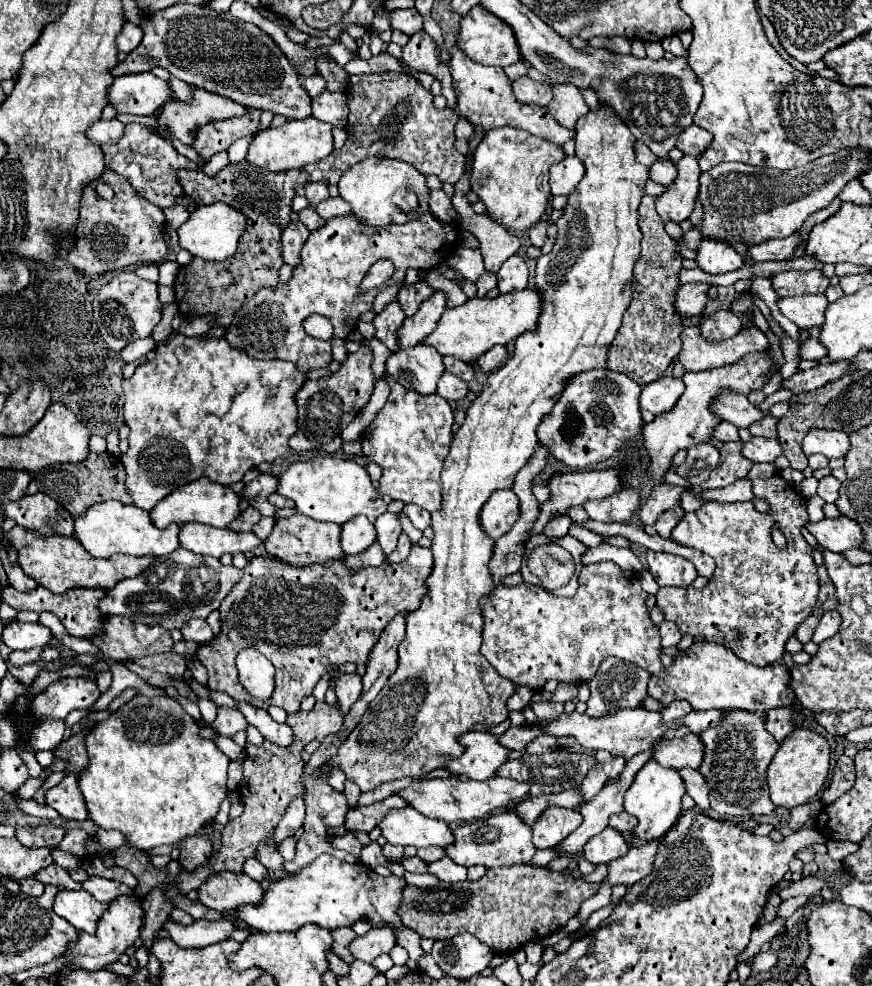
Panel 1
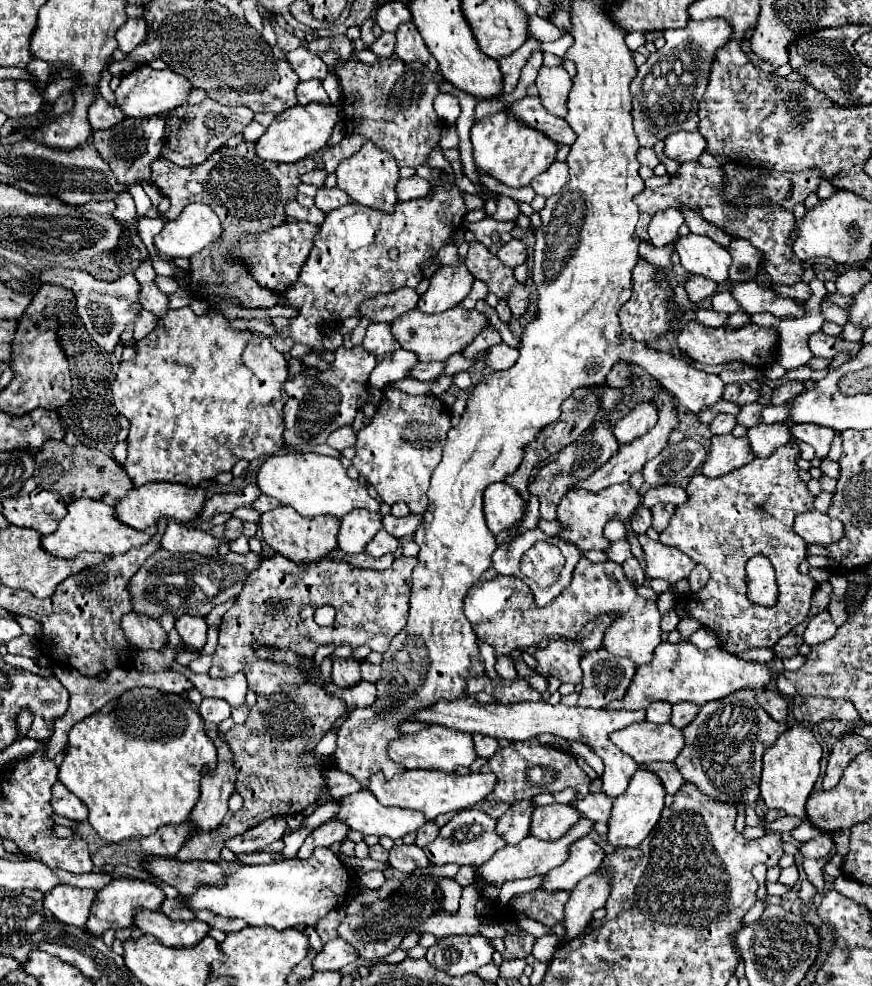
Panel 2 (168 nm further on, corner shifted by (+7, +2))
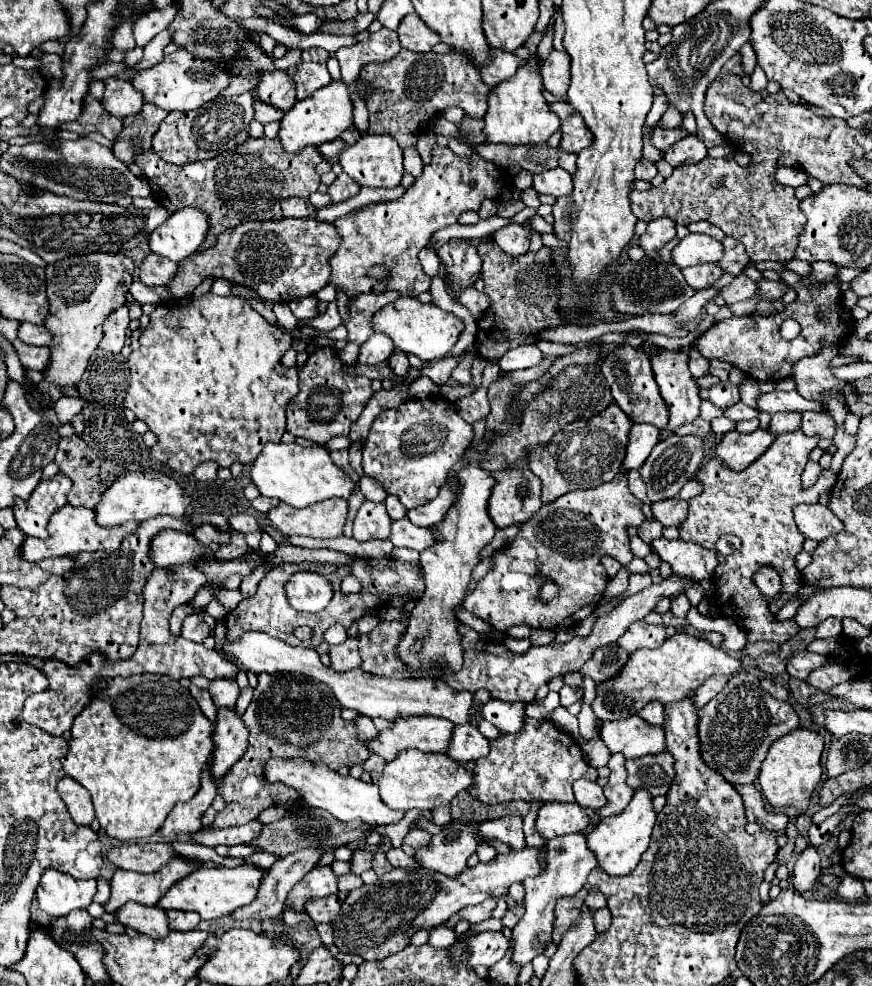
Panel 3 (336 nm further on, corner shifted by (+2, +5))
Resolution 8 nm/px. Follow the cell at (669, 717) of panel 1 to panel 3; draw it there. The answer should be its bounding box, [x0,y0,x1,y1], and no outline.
[640,701,664,725]

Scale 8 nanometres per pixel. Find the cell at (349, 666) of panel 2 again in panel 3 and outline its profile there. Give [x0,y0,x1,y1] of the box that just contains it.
[330,637,362,671]

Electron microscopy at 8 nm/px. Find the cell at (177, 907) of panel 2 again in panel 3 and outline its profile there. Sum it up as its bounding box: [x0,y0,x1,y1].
[168,911,200,931]

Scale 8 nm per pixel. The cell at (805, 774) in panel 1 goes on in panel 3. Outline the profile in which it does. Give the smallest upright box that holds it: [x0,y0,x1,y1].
[758,729,824,813]

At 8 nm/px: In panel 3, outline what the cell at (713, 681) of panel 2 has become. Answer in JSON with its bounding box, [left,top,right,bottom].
[592,633,742,721]

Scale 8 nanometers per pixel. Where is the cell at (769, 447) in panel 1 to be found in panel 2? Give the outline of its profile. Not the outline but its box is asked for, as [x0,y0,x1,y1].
[747,422,791,458]

